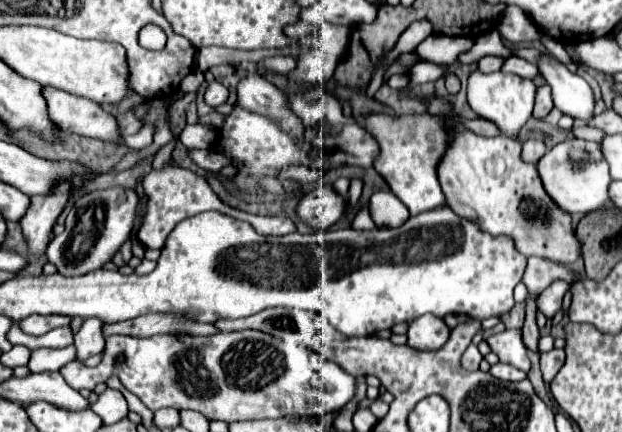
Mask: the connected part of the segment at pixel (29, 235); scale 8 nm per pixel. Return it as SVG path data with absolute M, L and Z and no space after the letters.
M61 185L49 197L31 197L31 207L21 219L21 229L29 251L37 257L45 255L45 247L51 241L51 229L67 203L67 185Z

